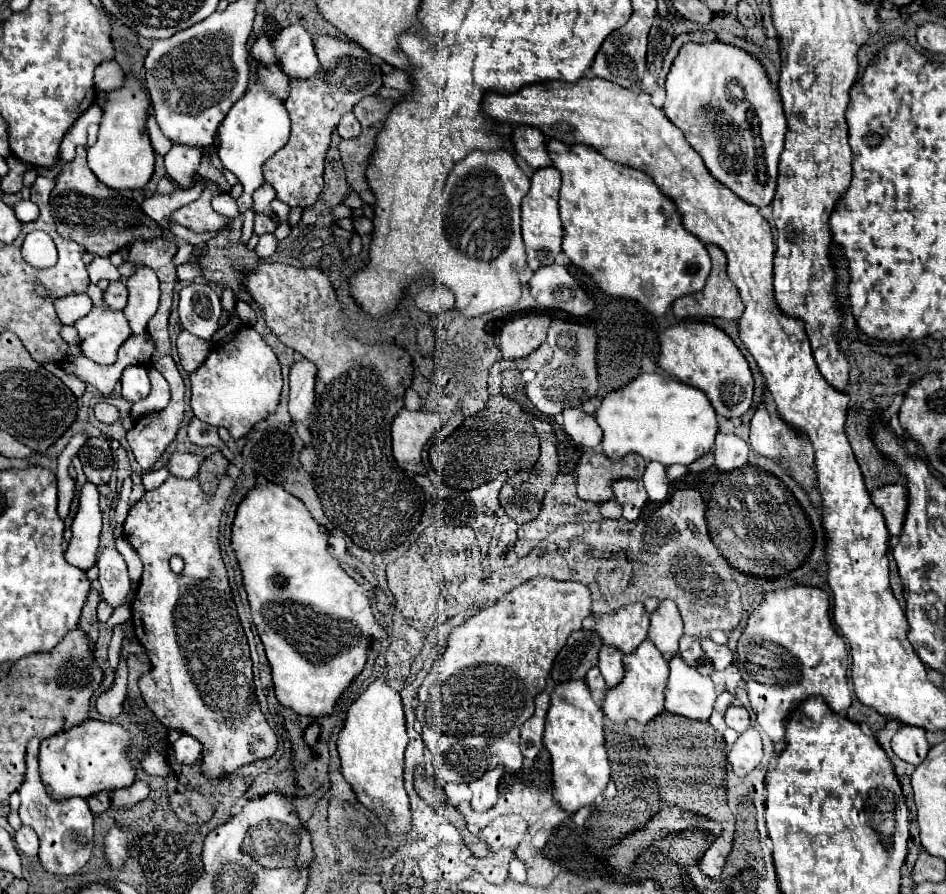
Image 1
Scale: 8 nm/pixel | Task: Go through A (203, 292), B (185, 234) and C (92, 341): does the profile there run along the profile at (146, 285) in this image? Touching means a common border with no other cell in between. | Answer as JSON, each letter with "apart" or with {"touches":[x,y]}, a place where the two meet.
{"A":"apart","B":"apart","C":{"touches":[128,321]}}

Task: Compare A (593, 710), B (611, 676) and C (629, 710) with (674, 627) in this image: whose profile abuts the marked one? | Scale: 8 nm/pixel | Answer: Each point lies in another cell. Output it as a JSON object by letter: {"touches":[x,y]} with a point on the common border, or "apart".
{"A":"apart","B":"apart","C":{"touches":[655,645]}}

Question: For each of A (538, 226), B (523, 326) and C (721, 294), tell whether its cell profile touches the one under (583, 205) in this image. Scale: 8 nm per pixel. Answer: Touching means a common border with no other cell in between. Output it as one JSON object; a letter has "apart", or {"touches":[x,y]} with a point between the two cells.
{"A":{"touches":[558,205]},"B":"apart","C":{"touches":[705,281]}}

